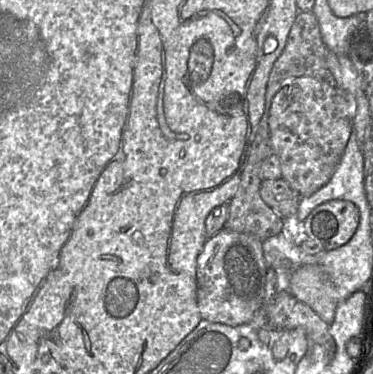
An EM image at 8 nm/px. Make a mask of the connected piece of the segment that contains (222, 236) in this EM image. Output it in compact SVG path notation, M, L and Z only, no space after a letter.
M221 229L207 239L197 257L197 305L202 319L238 326L249 323L263 305L266 264L262 241L257 237Z

